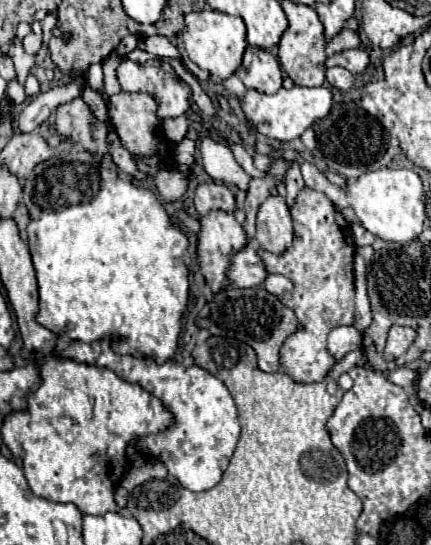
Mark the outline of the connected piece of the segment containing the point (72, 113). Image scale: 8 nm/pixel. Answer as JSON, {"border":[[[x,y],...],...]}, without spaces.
{"border":[[[75,98],[57,108],[55,128],[61,136],[73,140],[75,144],[81,144],[85,150],[97,154],[99,158],[107,158],[109,130],[93,116],[81,98]]]}

